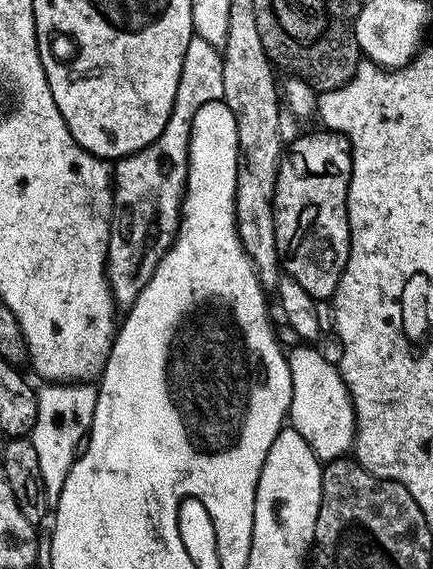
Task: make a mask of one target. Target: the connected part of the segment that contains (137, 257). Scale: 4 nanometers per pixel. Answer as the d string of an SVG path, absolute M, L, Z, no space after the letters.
M194 37L187 44L187 53L183 55L183 72L179 72L179 88L175 92L175 104L171 116L151 144L126 158L116 159L112 167L113 176L113 215L109 221L109 247L105 261L105 274L109 277L109 287L113 301L118 307L128 308L143 292L147 280L155 272L159 260L169 251L169 245L177 234L177 224L181 220L181 199L185 197L185 181L189 171L189 137L195 112L203 104L219 102L223 99L223 56L218 47L207 44L207 40Z

